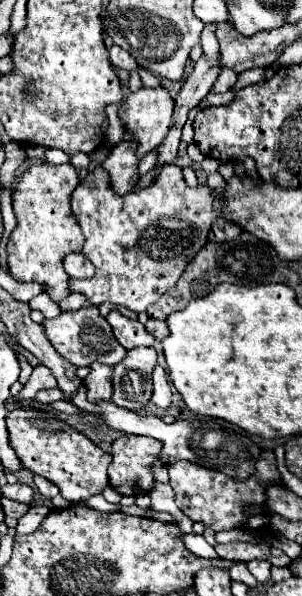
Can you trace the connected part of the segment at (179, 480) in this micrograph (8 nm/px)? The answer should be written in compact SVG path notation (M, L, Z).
M265 451L257 463L257 473L247 479L245 483L235 483L231 477L219 473L219 471L211 471L207 467L201 467L197 463L191 461L177 461L169 467L169 485L175 491L175 503L179 505L179 509L193 521L201 521L209 527L213 527L213 531L227 531L227 529L235 529L245 525L247 517L243 515L243 507L245 503L255 503L255 505L263 505L265 503L265 489L261 487L261 483L279 479L279 471L277 471L277 463L275 463L275 453L273 451Z

